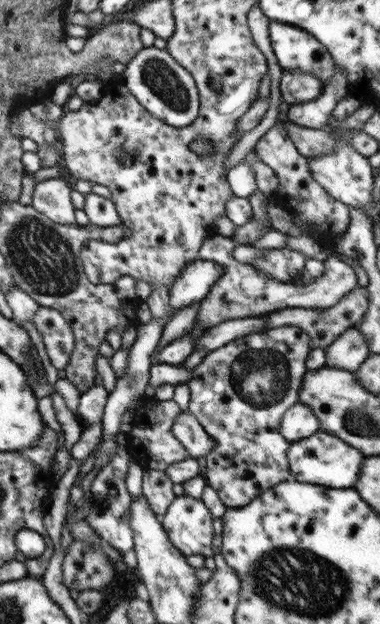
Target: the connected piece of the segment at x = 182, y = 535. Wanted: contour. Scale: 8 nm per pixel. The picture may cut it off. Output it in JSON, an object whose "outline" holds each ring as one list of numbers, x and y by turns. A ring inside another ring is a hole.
{"outline":[[176,496,160,521,173,544,187,556,215,556,211,546,214,518,202,500]]}

